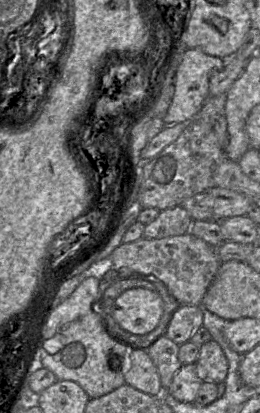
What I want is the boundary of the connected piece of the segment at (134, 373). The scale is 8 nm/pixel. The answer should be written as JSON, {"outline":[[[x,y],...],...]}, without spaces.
{"outline":[[[134,345],[127,349],[121,362],[121,372],[125,383],[135,389],[153,397],[163,393],[158,369],[144,345]]]}

